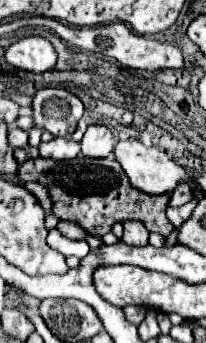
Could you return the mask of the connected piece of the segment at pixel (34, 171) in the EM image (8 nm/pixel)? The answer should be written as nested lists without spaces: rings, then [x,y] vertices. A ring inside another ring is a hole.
[[[75,157],[71,161],[61,161],[61,165],[53,159],[31,159],[19,167],[19,177],[23,181],[37,181],[49,189],[53,199],[53,215],[57,219],[67,219],[79,223],[87,233],[103,237],[111,231],[113,223],[123,223],[129,219],[141,221],[149,233],[161,233],[169,237],[171,221],[165,215],[167,195],[147,195],[135,187],[131,187],[125,171],[113,157],[91,159],[91,157]],[[61,179],[71,179],[71,189],[61,183]]]

